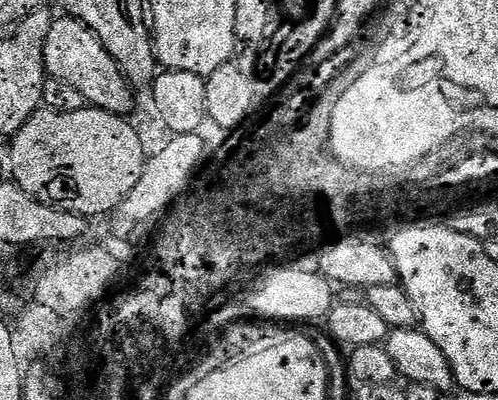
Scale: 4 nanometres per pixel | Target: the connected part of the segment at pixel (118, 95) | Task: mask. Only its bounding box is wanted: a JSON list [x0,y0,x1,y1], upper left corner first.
[45,16,134,116]

